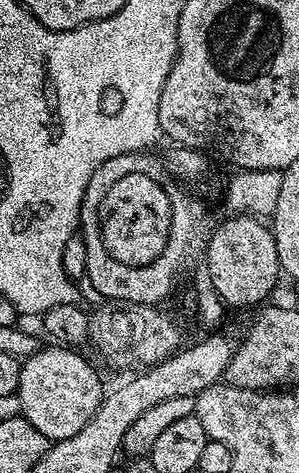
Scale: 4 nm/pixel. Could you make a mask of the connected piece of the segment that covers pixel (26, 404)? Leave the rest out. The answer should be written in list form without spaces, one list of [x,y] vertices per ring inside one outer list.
[[[47,344],[21,362],[21,384],[17,401],[23,409],[20,410],[22,417],[27,418],[29,424],[33,424],[33,428],[37,428],[37,432],[41,432],[41,436],[45,436],[52,443],[65,440],[69,436],[77,436],[77,432],[81,432],[81,428],[89,424],[93,412],[97,412],[105,397],[105,385],[103,386],[102,380],[99,379],[98,372],[79,353],[80,351],[75,348]]]

